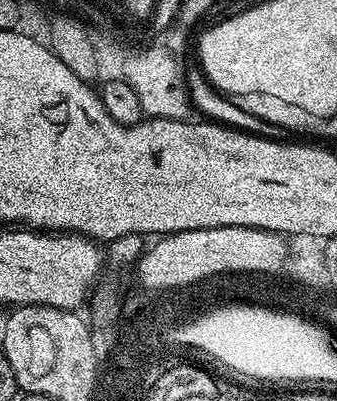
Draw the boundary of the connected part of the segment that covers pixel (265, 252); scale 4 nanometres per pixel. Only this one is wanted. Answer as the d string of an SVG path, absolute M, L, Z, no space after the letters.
M202 228L173 232L156 240L137 261L138 283L147 286L210 281L222 277L222 272L277 274L284 269L289 255L288 241L280 233L260 228Z

